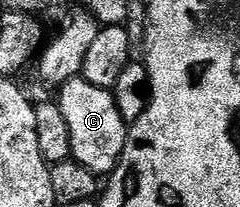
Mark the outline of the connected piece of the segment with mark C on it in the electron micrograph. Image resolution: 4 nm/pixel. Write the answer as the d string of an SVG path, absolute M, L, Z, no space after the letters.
M77 78L62 85L58 96L62 115L66 117L66 126L70 126L71 159L86 166L86 170L96 173L97 177L107 177L122 158L130 127L129 121L124 120L118 110L115 95L107 88Z

